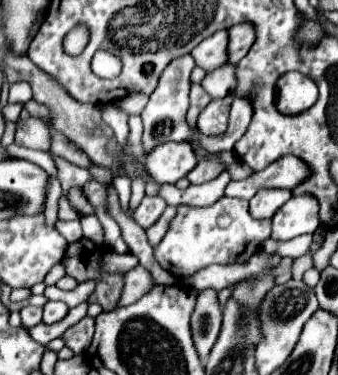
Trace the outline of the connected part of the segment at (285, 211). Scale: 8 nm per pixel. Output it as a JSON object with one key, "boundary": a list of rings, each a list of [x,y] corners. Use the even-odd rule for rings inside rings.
{"boundary":[[[301,195],[301,197],[291,197],[273,217],[273,233],[271,239],[275,241],[289,241],[293,237],[305,235],[305,233],[315,233],[319,229],[319,203],[311,195]]]}

